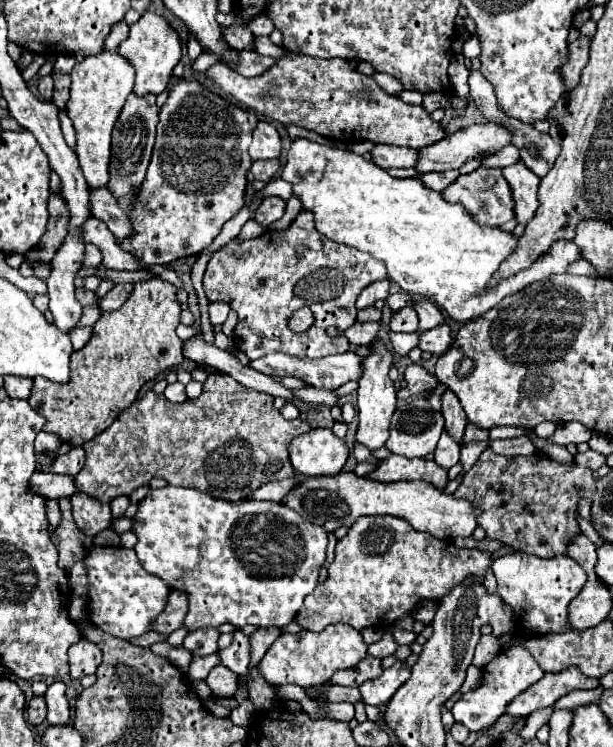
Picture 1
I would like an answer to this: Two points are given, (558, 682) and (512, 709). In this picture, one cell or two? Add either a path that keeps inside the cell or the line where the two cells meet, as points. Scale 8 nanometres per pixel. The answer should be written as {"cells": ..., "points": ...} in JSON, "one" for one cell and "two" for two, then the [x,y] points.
{"cells":"one","points":[[545,701]]}

